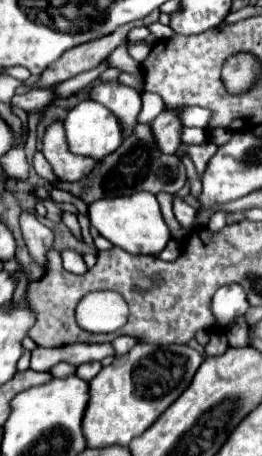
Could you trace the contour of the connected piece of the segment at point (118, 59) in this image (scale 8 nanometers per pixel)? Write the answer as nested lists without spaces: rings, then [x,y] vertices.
[[[122,44],[120,48],[116,48],[116,50],[108,56],[108,62],[110,62],[110,66],[114,66],[114,68],[120,68],[120,70],[124,70],[124,72],[130,72],[130,74],[136,74],[136,76],[142,78],[142,68],[140,68],[138,62],[134,62],[134,60],[130,58],[130,54],[126,52],[126,44]]]

